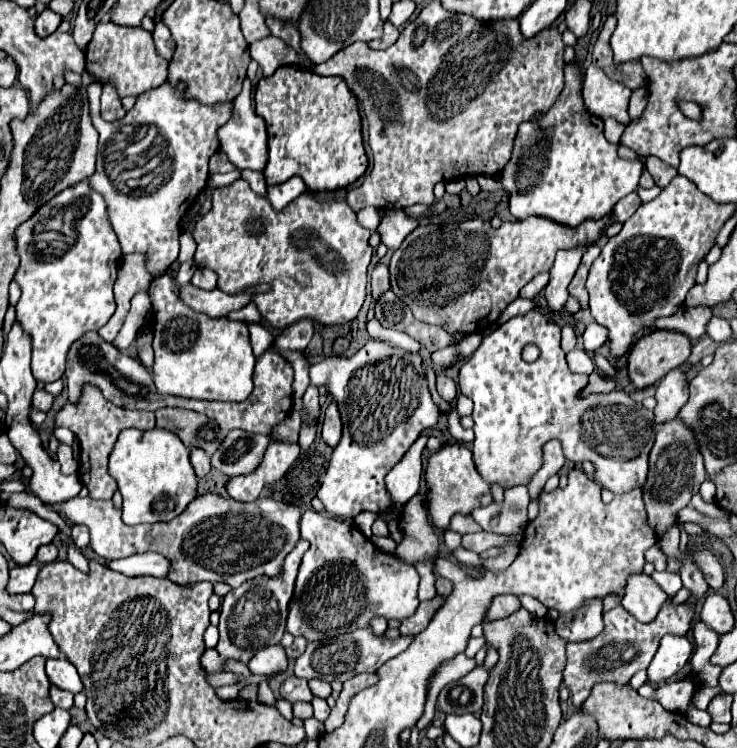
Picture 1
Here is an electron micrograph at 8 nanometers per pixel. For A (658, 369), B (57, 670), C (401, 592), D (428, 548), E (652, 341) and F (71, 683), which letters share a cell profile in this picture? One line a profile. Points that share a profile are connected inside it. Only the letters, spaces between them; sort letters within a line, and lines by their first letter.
A E
B F
C
D

